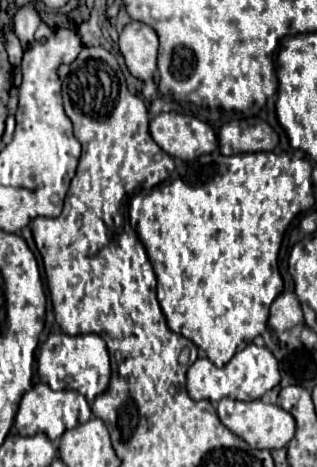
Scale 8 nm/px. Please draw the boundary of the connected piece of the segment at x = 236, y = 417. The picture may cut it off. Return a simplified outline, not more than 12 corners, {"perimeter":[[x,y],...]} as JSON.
{"perimeter":[[263,400],[217,402],[219,420],[251,448],[283,448],[295,418]]}

